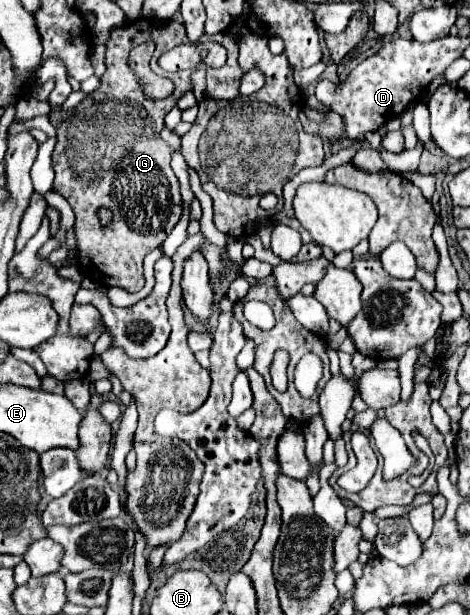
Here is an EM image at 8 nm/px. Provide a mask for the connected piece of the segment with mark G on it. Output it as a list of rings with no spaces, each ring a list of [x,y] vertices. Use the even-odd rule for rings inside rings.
[[[139,18],[125,28],[117,28],[111,32],[107,40],[107,54],[105,54],[105,74],[101,76],[101,84],[97,90],[85,96],[73,110],[49,112],[49,120],[57,128],[57,144],[53,150],[53,170],[55,182],[53,190],[71,204],[75,212],[75,236],[77,236],[77,260],[79,268],[85,276],[101,286],[117,286],[127,292],[139,292],[145,284],[143,278],[143,258],[157,246],[163,244],[167,234],[175,228],[183,214],[183,200],[181,200],[181,186],[171,170],[171,156],[167,150],[165,140],[161,138],[161,130],[165,128],[165,114],[177,104],[177,100],[186,92],[185,82],[179,86],[183,90],[174,92],[165,100],[147,100],[137,84],[135,72],[127,66],[127,56],[133,46],[143,44],[151,36],[165,36],[165,34],[185,34],[185,26],[171,22],[167,26],[153,28],[149,20]],[[101,206],[111,208],[113,224],[109,228],[99,226],[97,210]]]

